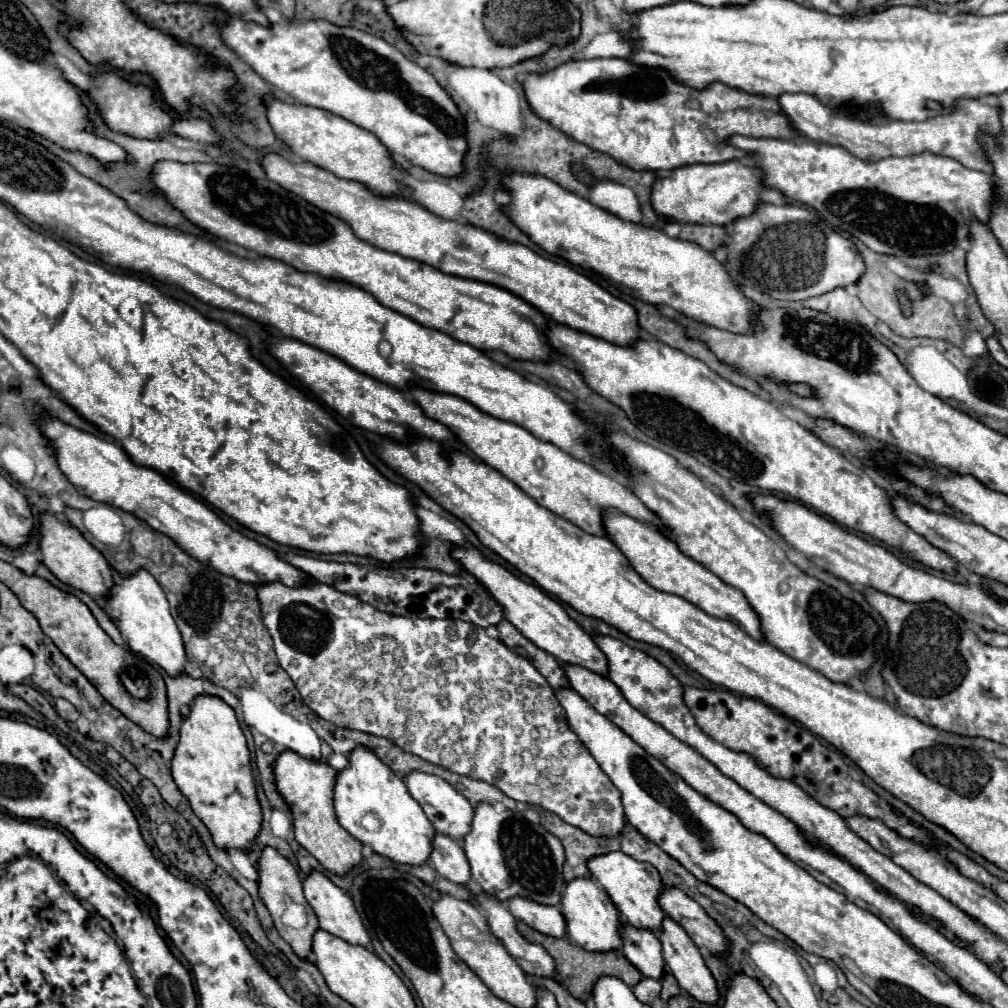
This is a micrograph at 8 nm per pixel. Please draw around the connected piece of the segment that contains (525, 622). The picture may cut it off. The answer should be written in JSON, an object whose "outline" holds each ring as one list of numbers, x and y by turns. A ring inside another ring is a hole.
{"outline":[[456,546,452,550,452,556,464,566,466,572,470,572,472,576,476,576,480,580,480,584,484,588,488,588,488,592,504,606,504,616,506,620,510,620,518,632,522,632,530,642,534,642,538,648,546,650,548,654,552,654,556,660,562,660,566,664,576,664,582,666,590,672,596,672,600,676,608,676,608,660,604,656,604,652,600,652,598,644,594,642,594,638,584,632,568,614,566,610,552,600,546,592,542,592,540,588,520,580,518,576,510,574,506,568,486,560,476,548,468,546]]}

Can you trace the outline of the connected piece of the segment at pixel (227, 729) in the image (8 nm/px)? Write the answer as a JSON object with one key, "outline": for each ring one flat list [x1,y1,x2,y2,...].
{"outline":[[198,696,194,700,188,718,182,722,172,776,220,850,246,852,252,848,262,826,262,808,256,796,246,736,234,710,224,700,216,696]]}

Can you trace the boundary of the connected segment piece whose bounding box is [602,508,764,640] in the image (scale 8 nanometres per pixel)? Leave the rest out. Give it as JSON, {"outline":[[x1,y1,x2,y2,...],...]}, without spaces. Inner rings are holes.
{"outline":[[606,508,602,512,602,524,604,524,606,536,620,548,620,552,628,558,632,568,650,586,654,586,654,588,658,588,662,592,682,596,684,600,692,602,694,606,698,606,706,614,710,614,714,618,730,620,730,622,738,624,740,628,744,628,746,634,750,634,752,638,764,640,764,636,760,632,758,616,750,608,750,604,746,602,744,594,740,590,728,586,726,582,722,582,716,574,712,574,702,564,698,564,692,558,688,558,686,554,682,554,678,550,678,546,672,540,668,540,666,536,662,536,654,526,650,526,646,522,640,522,636,518,630,518,630,516,626,516,626,514,618,512,618,510,612,510,612,508]]}

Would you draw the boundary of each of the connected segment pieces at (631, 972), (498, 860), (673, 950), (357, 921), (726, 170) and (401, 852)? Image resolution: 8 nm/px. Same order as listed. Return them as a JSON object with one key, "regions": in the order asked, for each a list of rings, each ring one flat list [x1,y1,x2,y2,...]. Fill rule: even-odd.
{"regions":[[[518,922,518,932,532,944,540,944,546,948,546,952,556,960,556,970,558,970,558,982,578,1000,586,1002,586,998,592,994,592,988,596,984,596,980,600,976,614,976,620,978,622,982,630,984,630,988,634,988,634,984,638,984,638,980,642,980,642,974,626,960,626,956,620,950,614,952,588,952,584,948,578,948,578,944,572,944,568,938,550,938,544,936,536,930,532,930,530,926,526,926,524,922]],[[478,804,474,810,472,830,464,838,464,852,472,868,472,880,496,900,514,896,530,898,538,904,558,906,562,900,564,852,562,842,544,826,528,822,520,812,498,810,492,804]],[[664,918,662,922,662,932,658,934,660,942,662,942,662,950,664,950,664,960,666,960,666,966,668,966,668,972,674,974,674,978,678,980,680,988,684,992,688,992,692,998,696,998,698,1002,702,1004,716,1004,720,1000,720,994,718,994,718,986,716,986,716,980,714,976,710,974,700,950,696,948,696,944,692,942,692,938,686,934,686,930,676,924,672,918]],[[312,872,310,876,304,876,304,896,308,900,308,904,312,906,312,910,316,912,318,920,320,920,320,928,326,930,328,934,332,936,338,936,342,940,346,940,348,944,358,944,358,946,364,946,364,948,372,948,370,944,370,934,366,930,366,926,362,924,362,918,358,916,356,908,354,908,354,902,352,898,340,890,336,884,332,884,324,874,320,872]],[[728,160,722,164,690,164,672,170,668,176,658,178,652,186,652,208,668,222,692,222,692,224,728,224,740,216,748,216,758,206,758,194,762,190,762,172,742,160]],[[356,748,350,756,350,768,342,770,336,778,334,806,338,822,362,844,370,846,376,854,390,858,398,864,422,866,428,862,432,852,432,840,436,836,434,826,422,812,422,806,410,796,406,784,392,774,392,770,382,764,368,748],[374,814,380,822,376,830,366,830,362,818]]]}

